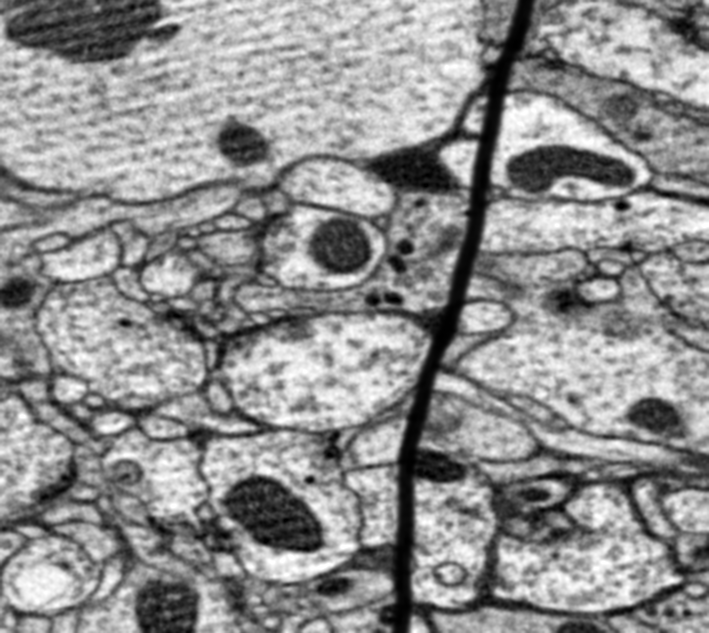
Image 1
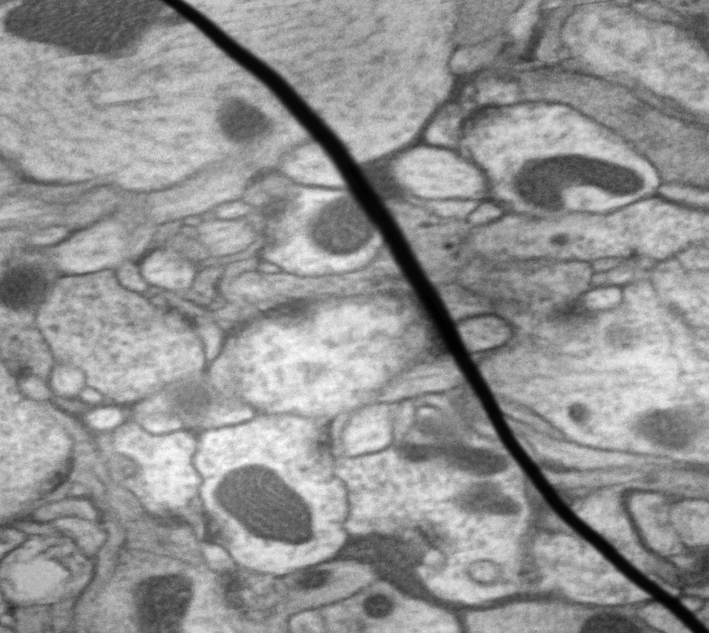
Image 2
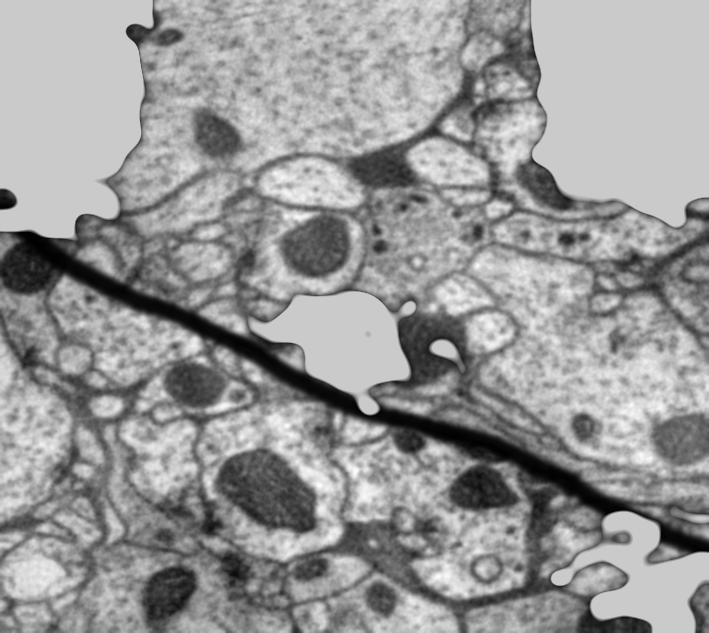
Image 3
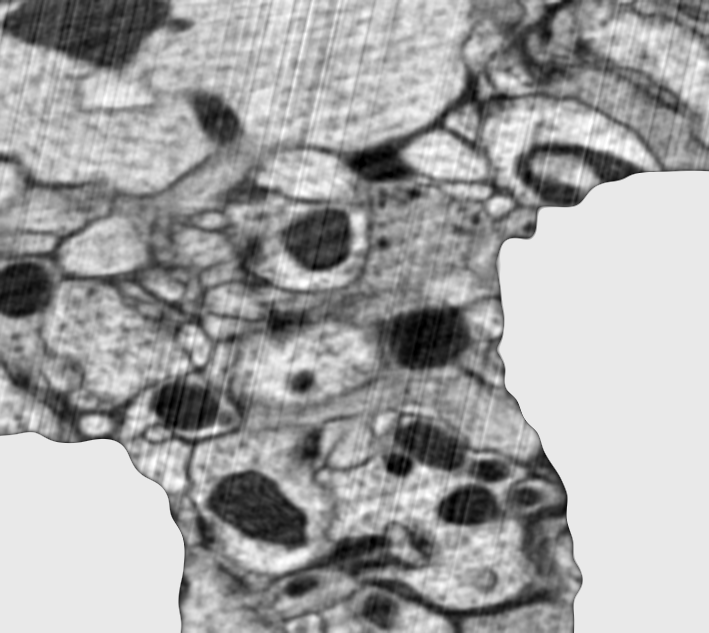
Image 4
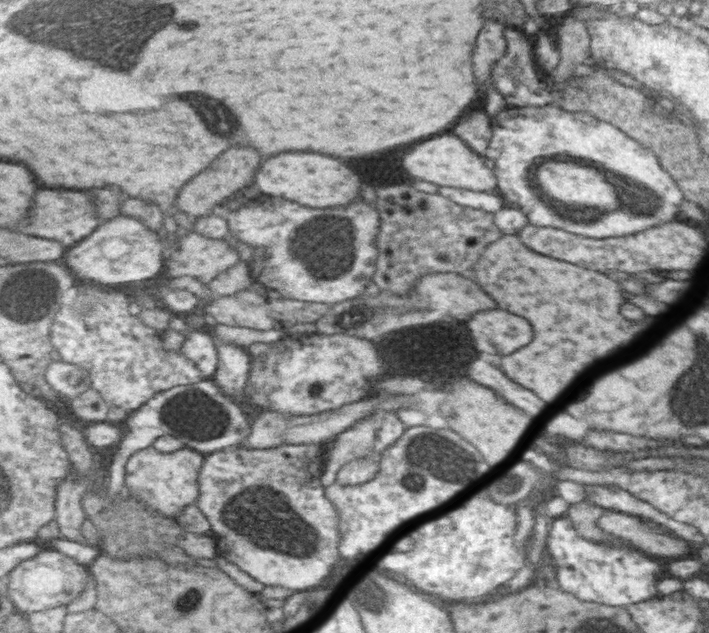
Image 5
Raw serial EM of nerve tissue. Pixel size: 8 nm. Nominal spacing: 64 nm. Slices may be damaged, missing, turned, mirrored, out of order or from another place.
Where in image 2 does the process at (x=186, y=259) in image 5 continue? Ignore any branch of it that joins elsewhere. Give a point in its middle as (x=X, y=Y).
(x=223, y=237)

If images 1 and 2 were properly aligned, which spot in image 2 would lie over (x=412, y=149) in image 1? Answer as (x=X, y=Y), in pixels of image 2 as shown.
(x=375, y=162)

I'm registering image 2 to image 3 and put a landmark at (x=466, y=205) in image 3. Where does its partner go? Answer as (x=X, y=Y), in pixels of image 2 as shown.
(x=450, y=215)

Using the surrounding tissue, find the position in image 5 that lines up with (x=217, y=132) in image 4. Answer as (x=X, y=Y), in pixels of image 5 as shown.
(x=221, y=137)

